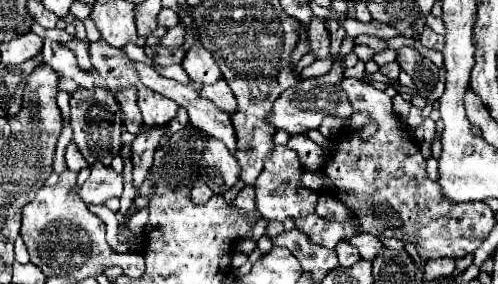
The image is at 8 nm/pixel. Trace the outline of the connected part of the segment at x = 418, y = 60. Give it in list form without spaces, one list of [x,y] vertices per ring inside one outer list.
[[[414,47],[398,49],[396,61],[414,79],[414,85],[418,89],[434,89],[436,87],[438,67],[430,59],[426,59],[420,51],[416,51]]]

